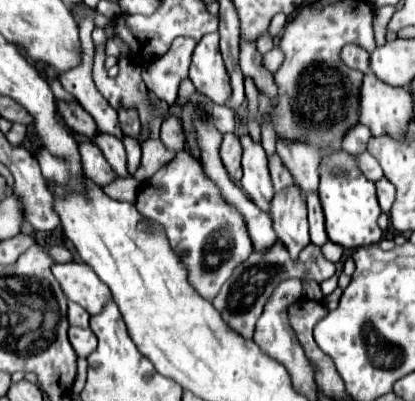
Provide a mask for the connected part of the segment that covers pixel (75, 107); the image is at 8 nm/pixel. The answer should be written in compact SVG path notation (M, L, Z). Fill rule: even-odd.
M57 101L57 111L59 115L63 117L65 125L75 131L75 133L81 133L89 139L95 139L99 129L93 121L93 117L79 105L79 103L63 103L63 101Z

